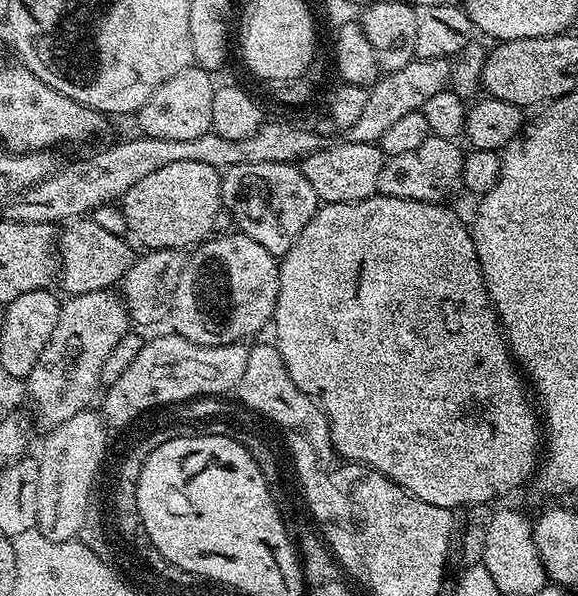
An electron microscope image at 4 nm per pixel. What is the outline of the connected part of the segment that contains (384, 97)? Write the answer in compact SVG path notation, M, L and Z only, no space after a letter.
M416 58L404 70L392 70L384 73L379 81L368 89L365 109L361 112L361 117L346 130L346 141L378 144L384 132L400 116L405 116L414 110L422 110L425 100L429 100L429 96L448 89L451 69L452 59L450 58L434 58L433 60Z

